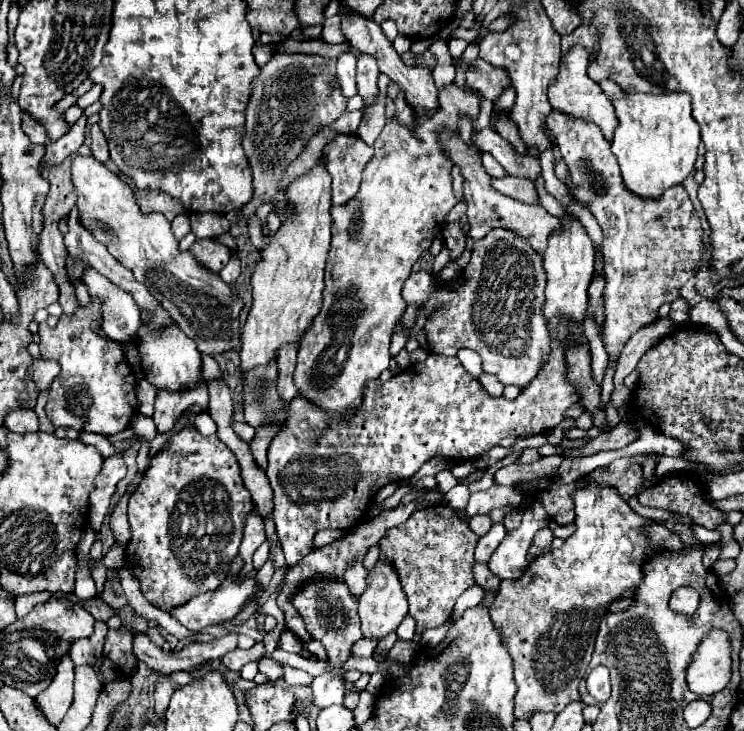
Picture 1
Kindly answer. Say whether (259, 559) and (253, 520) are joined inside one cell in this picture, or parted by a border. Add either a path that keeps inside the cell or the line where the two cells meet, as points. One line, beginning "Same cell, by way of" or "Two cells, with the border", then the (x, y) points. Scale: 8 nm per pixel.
Two cells, with the border (255, 569), (253, 565), (254, 552), (256, 551), (256, 548), (260, 546), (260, 544), (263, 544), (265, 541), (267, 541)

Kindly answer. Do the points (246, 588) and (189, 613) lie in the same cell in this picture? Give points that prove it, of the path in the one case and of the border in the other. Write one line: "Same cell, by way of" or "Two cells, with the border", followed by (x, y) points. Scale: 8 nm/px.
Same cell, by way of (204, 614)

